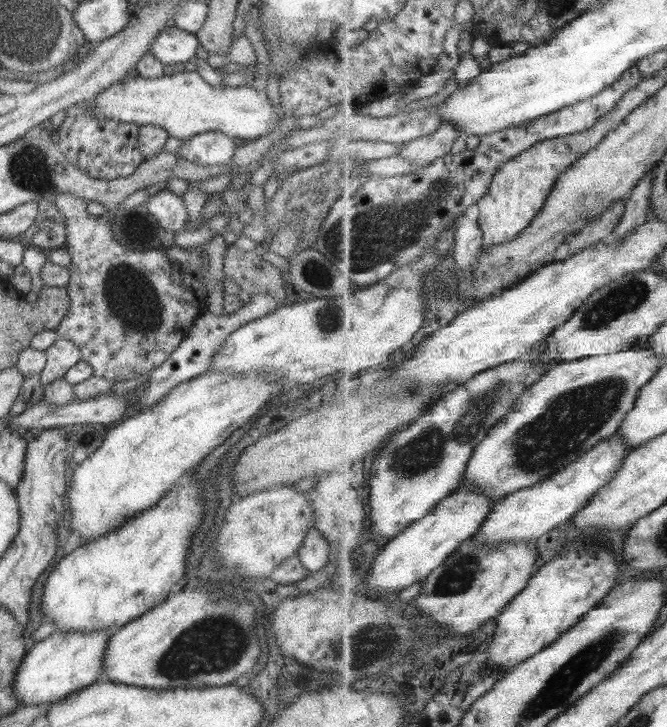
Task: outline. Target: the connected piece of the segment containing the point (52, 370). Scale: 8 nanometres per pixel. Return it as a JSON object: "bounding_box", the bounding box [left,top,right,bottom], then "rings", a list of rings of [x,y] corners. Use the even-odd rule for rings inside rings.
{"bounding_box":[39,337,81,388],"rings":[[[57,337],[57,340],[44,350],[46,361],[39,373],[42,388],[56,378],[62,378],[67,369],[79,362],[81,358],[80,348],[71,340]]]}

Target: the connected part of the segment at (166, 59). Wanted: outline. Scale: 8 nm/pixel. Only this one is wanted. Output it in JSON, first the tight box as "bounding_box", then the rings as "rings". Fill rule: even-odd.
{"bounding_box":[148,27,199,67],"rings":[[[165,27],[158,30],[152,38],[148,52],[167,67],[188,62],[199,45],[194,34],[179,30],[177,27]]]}

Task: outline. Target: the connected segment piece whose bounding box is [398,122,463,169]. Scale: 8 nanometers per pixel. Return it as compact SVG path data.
M445 122L437 132L404 143L398 154L406 160L414 162L420 169L451 152L452 144L459 135L463 134L458 128Z

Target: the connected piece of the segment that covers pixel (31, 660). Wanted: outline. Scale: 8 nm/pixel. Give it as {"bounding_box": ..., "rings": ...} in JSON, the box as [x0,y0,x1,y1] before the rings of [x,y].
{"bounding_box":[12,626,121,706],"rings":[[[113,626],[112,628],[106,628],[106,630],[94,630],[93,632],[55,631],[48,637],[35,642],[30,651],[23,655],[13,677],[12,695],[18,700],[18,704],[29,706],[41,703],[54,703],[72,692],[90,686],[95,681],[102,680],[101,657],[104,654],[106,640],[119,627],[121,626]]]}

